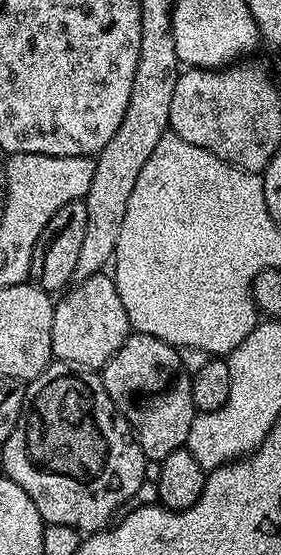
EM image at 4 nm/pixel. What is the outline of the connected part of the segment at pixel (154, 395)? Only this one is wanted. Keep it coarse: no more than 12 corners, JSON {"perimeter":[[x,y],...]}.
{"perimeter":[[131,332],[100,370],[147,462],[196,410],[175,346]]}

